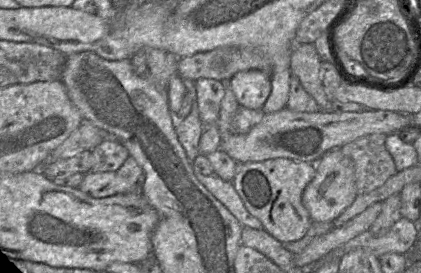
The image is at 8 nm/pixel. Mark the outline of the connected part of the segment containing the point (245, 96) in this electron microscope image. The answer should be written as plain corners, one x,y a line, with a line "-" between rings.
256,69
241,71
229,80
229,86
240,106
261,109
271,93
271,75

